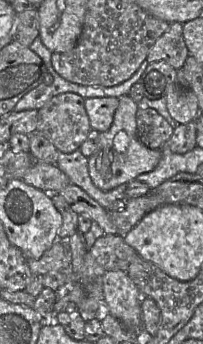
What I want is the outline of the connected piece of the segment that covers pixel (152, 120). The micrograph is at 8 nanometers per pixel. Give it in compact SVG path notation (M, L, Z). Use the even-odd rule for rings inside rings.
M138 107L136 127L138 139L149 149L161 149L174 130L164 117L150 107Z

